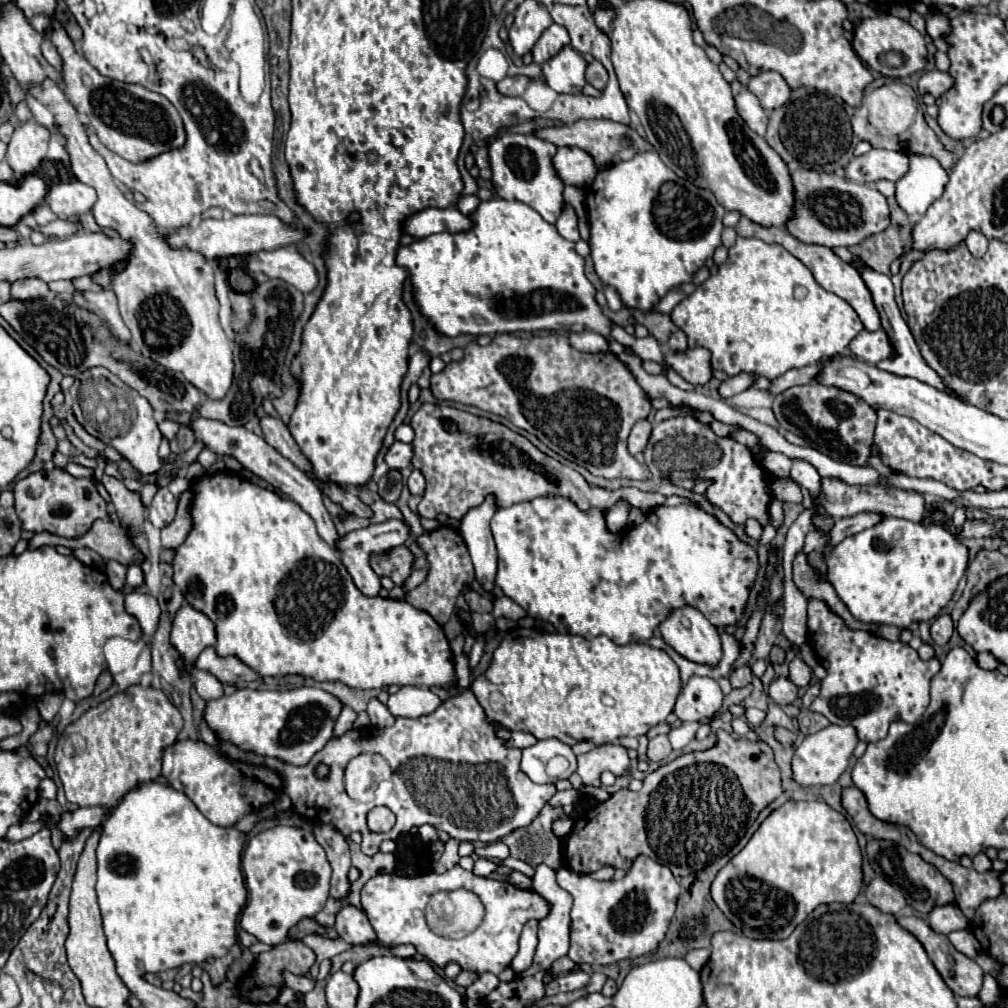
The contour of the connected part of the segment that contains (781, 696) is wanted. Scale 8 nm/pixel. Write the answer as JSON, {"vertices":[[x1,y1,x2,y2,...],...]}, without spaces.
{"vertices":[[779,677,775,679,771,685,769,685,769,699,777,705,789,705,797,699,797,693,799,693,799,687,793,685,789,679,785,677]]}

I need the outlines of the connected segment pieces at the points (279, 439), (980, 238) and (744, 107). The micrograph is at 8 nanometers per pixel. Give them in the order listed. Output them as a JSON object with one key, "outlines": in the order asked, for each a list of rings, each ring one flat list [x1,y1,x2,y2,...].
{"outlines":[[[265,415,265,417,259,419,259,425,263,429,263,439,271,447,275,447,289,461,293,461,301,471,309,471,309,461,305,459,305,455,301,455,301,449,297,447,297,443,291,437,287,425,279,417]],[[971,231,967,237,965,237,965,245,967,249,971,251,973,257,983,257,985,251,987,251,987,245,989,245,989,239,979,233,979,231]],[[741,89,741,93,735,95,735,107,737,107,737,113,743,117,743,121,757,135,765,135,767,115,765,115,763,107,757,103,757,97,753,93,749,93,747,89]]]}

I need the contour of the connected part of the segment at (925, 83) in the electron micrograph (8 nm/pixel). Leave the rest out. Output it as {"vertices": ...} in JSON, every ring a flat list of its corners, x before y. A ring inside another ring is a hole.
{"vertices":[[927,71,919,79,919,93,931,93,933,97,941,97,945,91,949,91,955,85,953,77,943,71]]}

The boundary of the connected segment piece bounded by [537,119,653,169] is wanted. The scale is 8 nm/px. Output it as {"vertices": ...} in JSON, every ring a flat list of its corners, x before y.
{"vertices":[[589,119,589,121,577,121,569,127,559,125,559,127,549,127,549,129,537,129,537,137,551,141,557,147,567,145,567,147,579,147,579,149,587,151,593,157,597,169,611,167,613,163,619,161,620,155,621,159,631,159,637,153,653,149,651,143,647,139,643,139,635,129,631,129,629,125,623,125,623,123,609,121,609,119]]}

